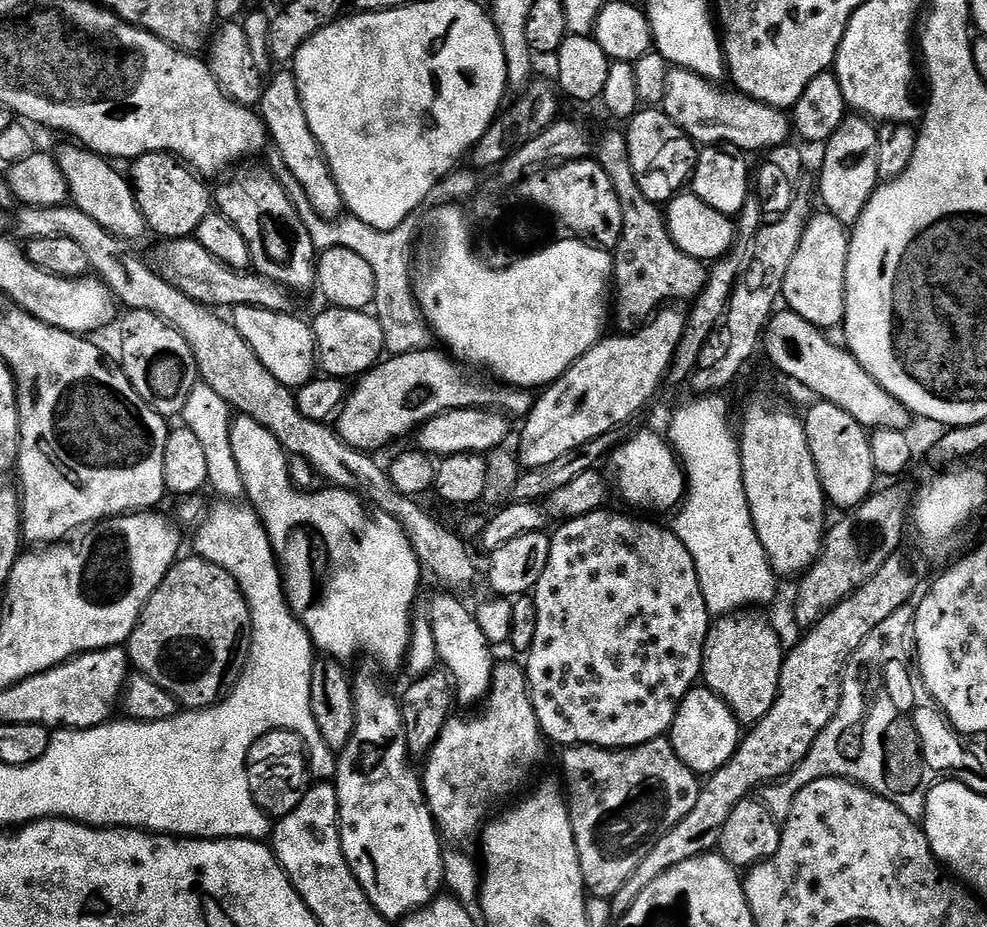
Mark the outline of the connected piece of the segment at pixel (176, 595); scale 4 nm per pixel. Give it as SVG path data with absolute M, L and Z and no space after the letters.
M192 554L189 560L177 559L176 565L162 578L158 590L146 602L132 637L126 642L128 659L136 664L141 673L149 676L162 690L166 690L185 709L199 710L211 708L229 696L232 687L248 667L248 651L252 649L252 619L246 598L222 570L222 566L214 566L214 562L206 562L202 557Z

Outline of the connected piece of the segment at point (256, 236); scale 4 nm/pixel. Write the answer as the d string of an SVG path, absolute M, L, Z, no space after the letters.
M233 167L227 177L229 180L220 189L215 189L214 204L219 215L225 216L234 230L246 238L252 259L251 267L257 276L270 278L270 282L278 282L293 294L308 292L311 288L313 291L318 251L294 202L287 196L278 179L274 178L269 167L244 167Z

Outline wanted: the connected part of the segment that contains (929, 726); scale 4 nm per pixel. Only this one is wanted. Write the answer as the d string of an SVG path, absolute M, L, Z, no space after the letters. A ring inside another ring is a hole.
M911 607L890 614L882 626L870 630L866 642L854 650L844 668L844 689L838 714L822 730L810 754L791 774L765 787L762 792L764 805L778 821L785 821L790 814L794 798L810 782L827 776L839 776L853 781L886 798L898 806L914 821L922 816L922 790L940 783L938 774L952 770L952 734L955 729L935 704L930 712L918 710L912 704L910 682L904 668L914 668L910 655L912 634ZM914 724L918 734L914 734Z

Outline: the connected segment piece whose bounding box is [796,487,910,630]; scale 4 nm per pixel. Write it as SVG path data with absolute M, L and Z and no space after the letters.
M882 488L873 491L858 507L841 515L844 517L825 531L820 557L799 577L796 620L801 629L813 628L831 608L858 590L858 586L874 578L884 563L901 551L900 538L904 534L904 524L906 528L910 518L910 496L900 488Z

